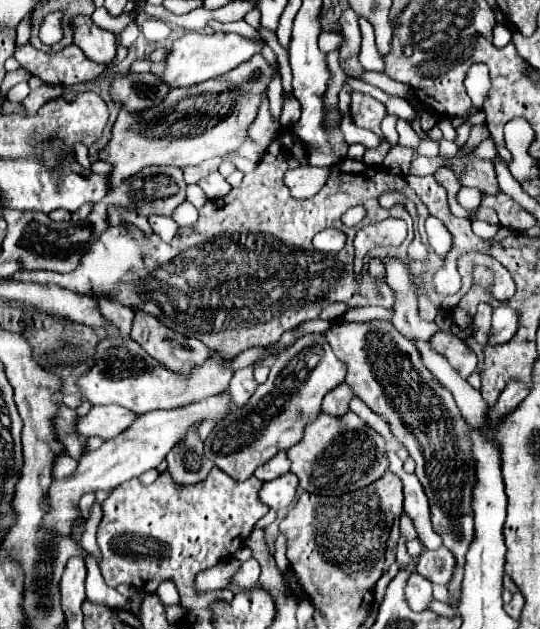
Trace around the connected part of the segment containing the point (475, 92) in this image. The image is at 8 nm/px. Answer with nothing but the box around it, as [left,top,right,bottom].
[466,63,490,110]

